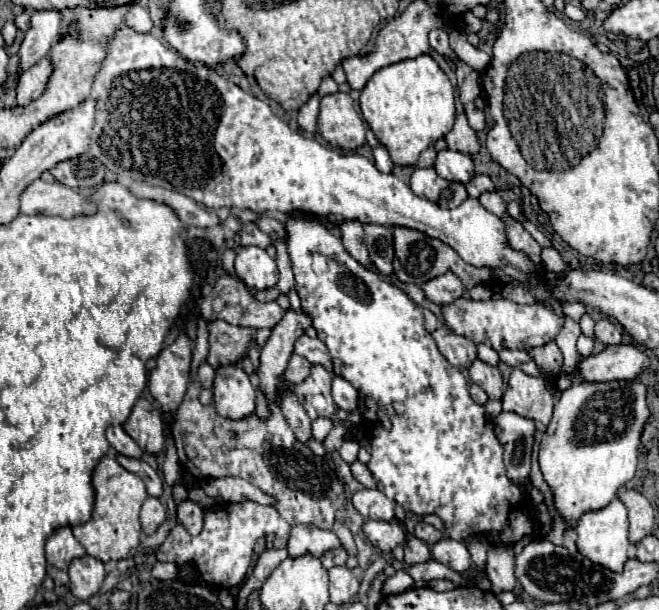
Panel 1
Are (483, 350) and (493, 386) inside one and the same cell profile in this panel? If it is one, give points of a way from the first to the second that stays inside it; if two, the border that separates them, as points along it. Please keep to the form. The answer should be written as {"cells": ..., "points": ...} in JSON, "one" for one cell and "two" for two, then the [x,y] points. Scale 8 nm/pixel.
{"cells":"two","points":[[477,359],[487,362],[488,364],[490,364],[490,366],[498,367]]}

